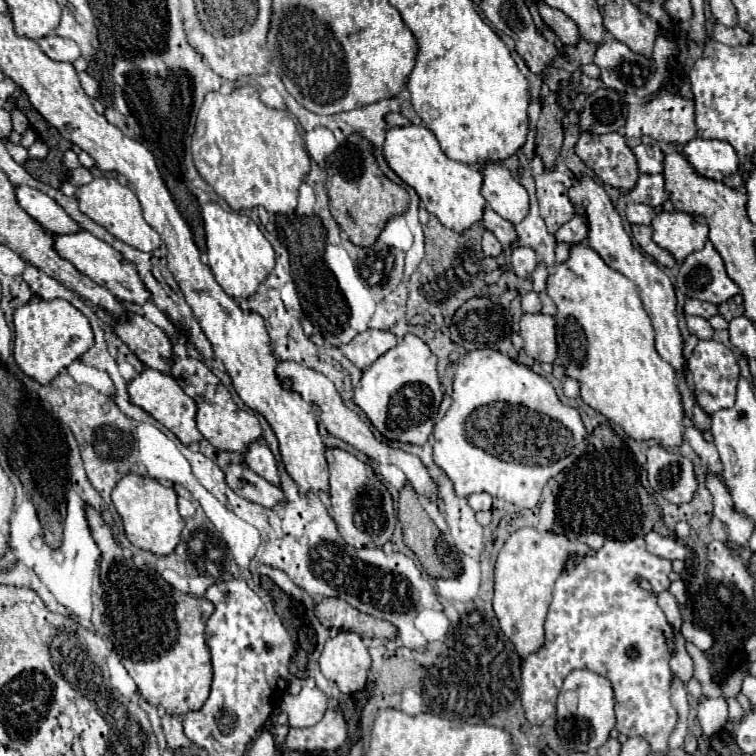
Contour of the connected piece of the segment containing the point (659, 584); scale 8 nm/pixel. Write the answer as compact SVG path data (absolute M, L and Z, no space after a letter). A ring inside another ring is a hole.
M634 537L632 541L606 541L594 557L586 555L580 565L558 577L546 617L546 641L534 655L528 655L522 661L522 709L532 725L542 725L548 717L556 715L556 697L562 689L564 677L572 669L588 669L612 683L616 699L616 729L626 737L638 735L646 739L652 753L668 751L668 739L678 723L678 713L670 703L672 673L668 667L674 651L674 629L656 605L652 591L640 587L640 579L646 579L652 589L668 589L670 571L670 561L662 561L648 553L644 537Z

